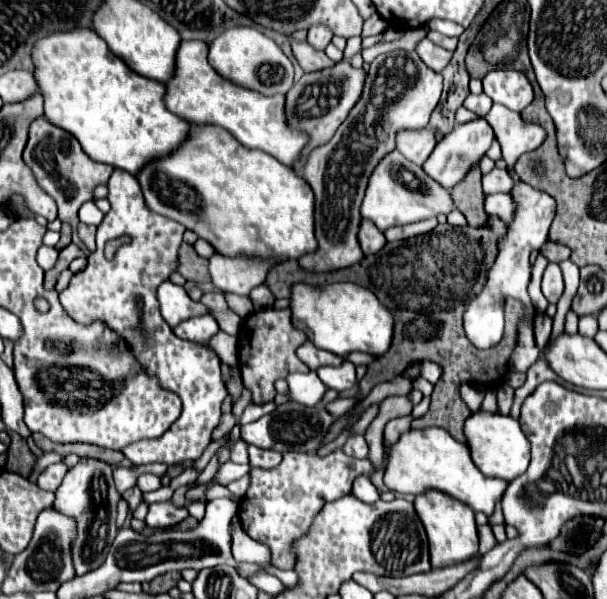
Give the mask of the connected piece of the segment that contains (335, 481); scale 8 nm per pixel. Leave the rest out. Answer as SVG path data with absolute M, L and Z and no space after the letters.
M341 448L325 458L285 452L283 462L277 468L251 470L251 486L239 506L241 526L253 540L271 548L273 566L291 570L295 564L295 556L291 552L293 540L309 530L313 516L323 508L323 504L349 494L351 484L359 474L373 474L371 462L349 458Z

